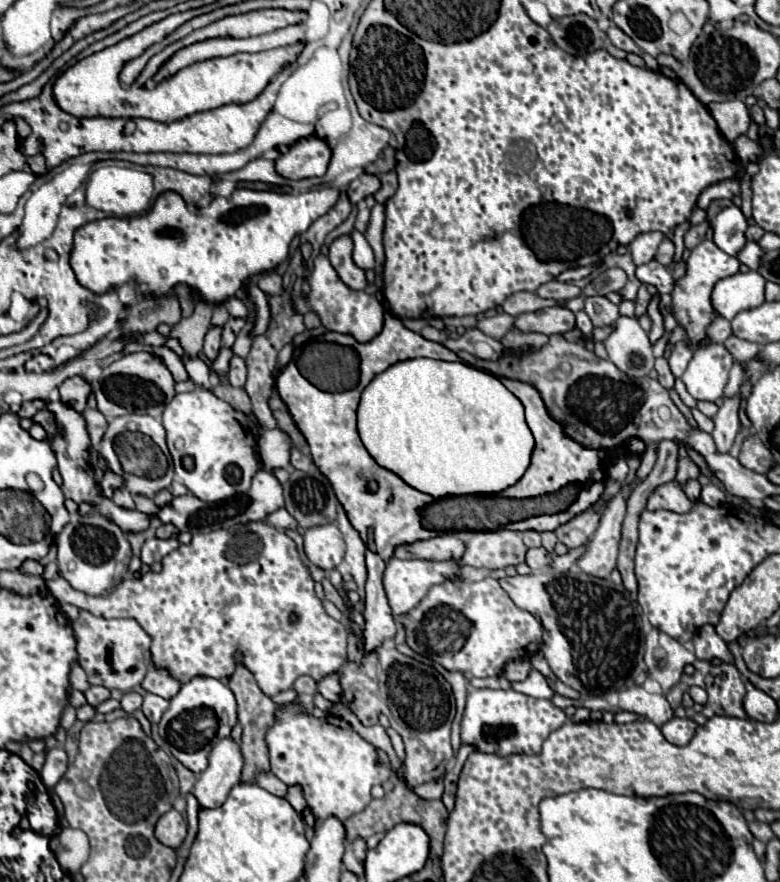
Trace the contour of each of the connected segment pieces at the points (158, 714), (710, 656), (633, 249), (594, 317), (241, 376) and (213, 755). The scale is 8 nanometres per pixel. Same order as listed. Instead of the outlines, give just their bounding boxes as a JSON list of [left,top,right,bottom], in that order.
[[142,694,168,722],[694,624,734,662],[630,232,666,266],[586,296,618,328],[228,356,246,388],[194,738,244,808]]

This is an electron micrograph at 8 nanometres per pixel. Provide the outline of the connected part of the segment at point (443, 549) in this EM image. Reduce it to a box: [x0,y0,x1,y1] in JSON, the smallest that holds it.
[394,532,466,560]

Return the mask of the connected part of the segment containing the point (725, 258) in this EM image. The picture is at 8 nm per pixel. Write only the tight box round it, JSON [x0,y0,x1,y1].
[672,240,740,342]

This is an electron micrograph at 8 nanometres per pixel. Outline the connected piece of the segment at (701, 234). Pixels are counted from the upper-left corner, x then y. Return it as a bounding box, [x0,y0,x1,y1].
[684,220,712,250]

